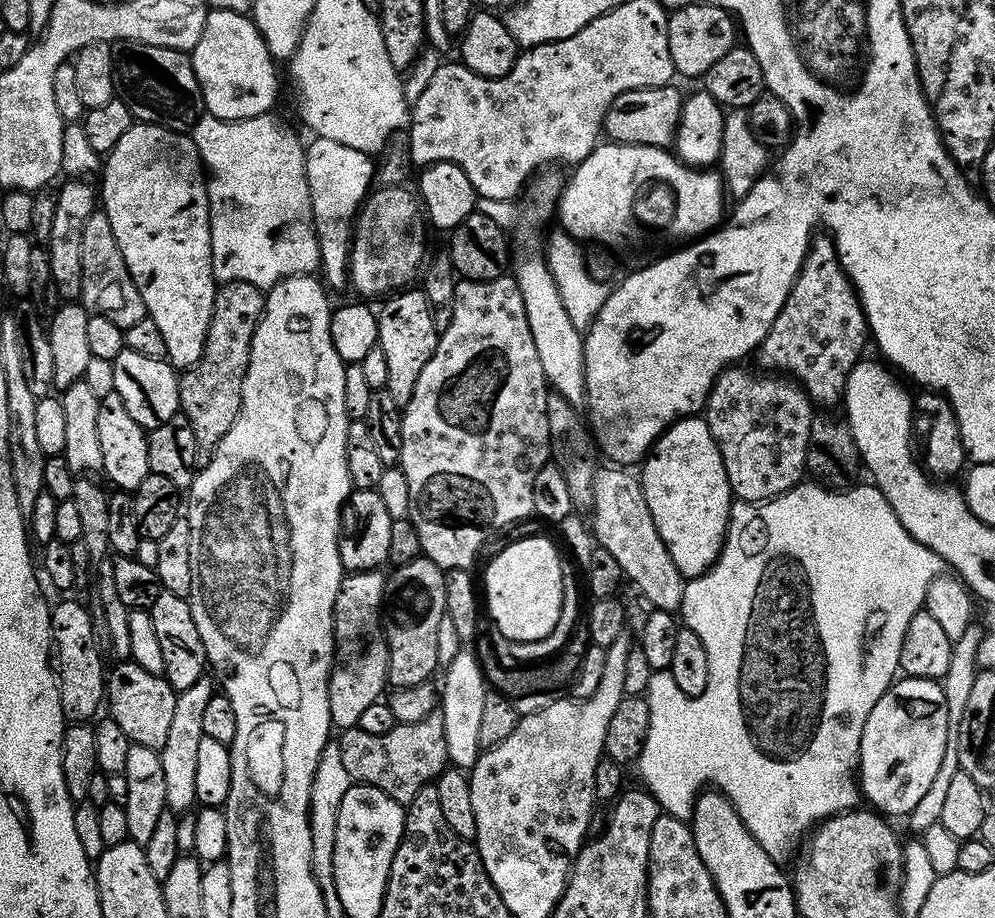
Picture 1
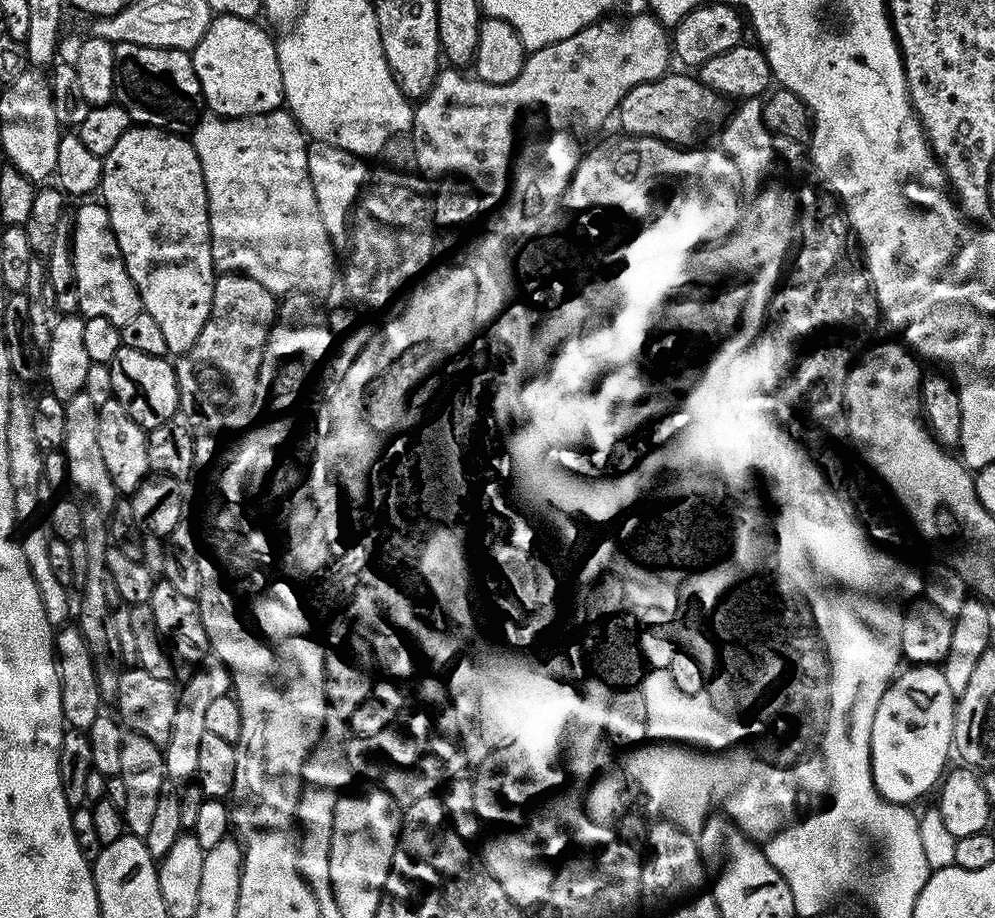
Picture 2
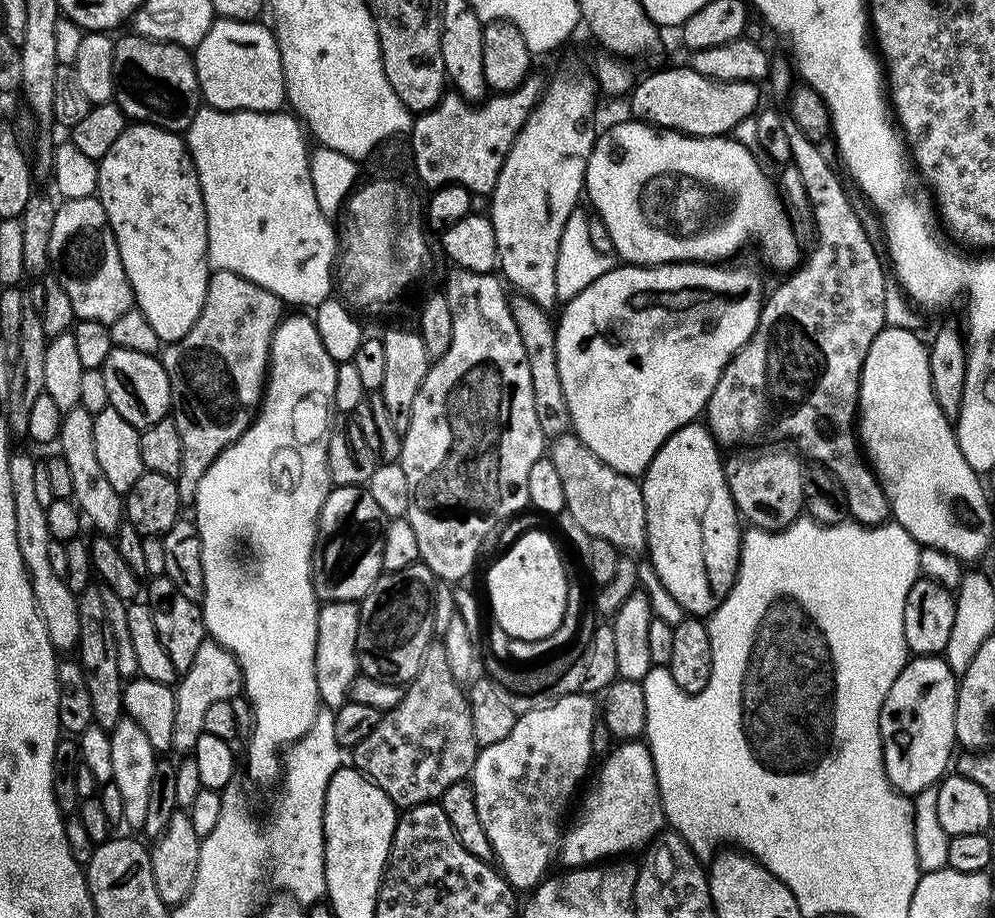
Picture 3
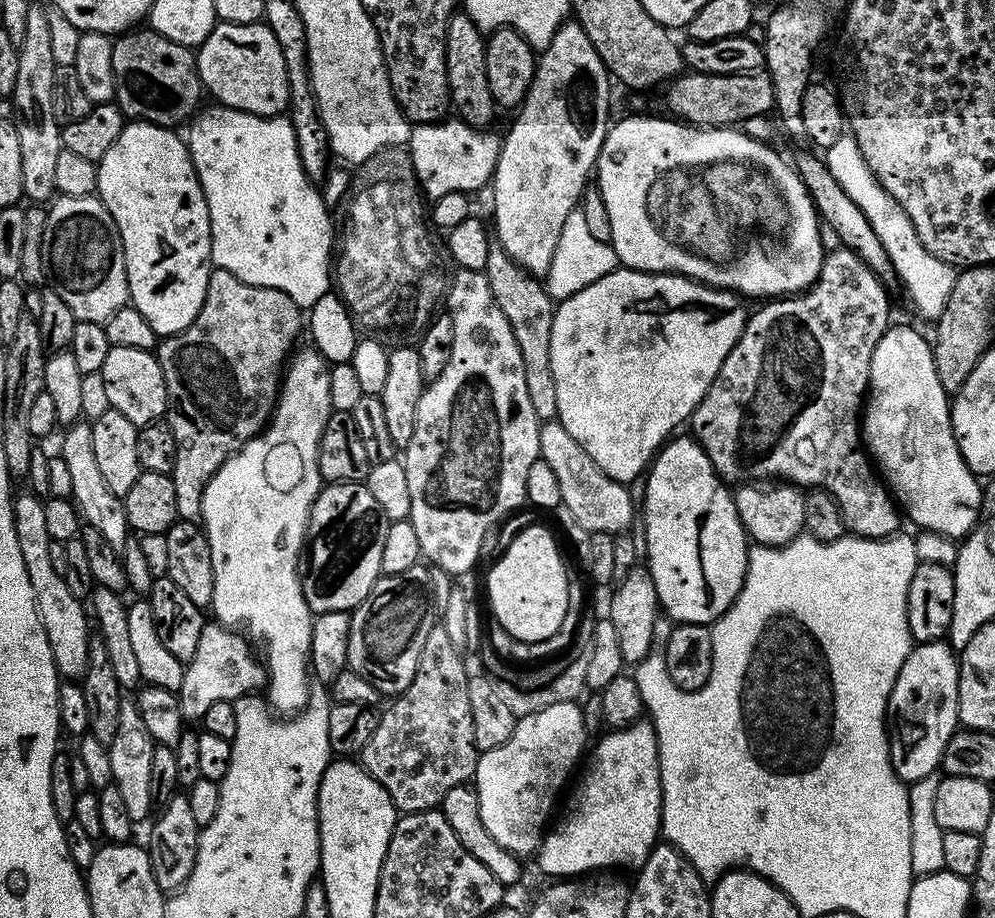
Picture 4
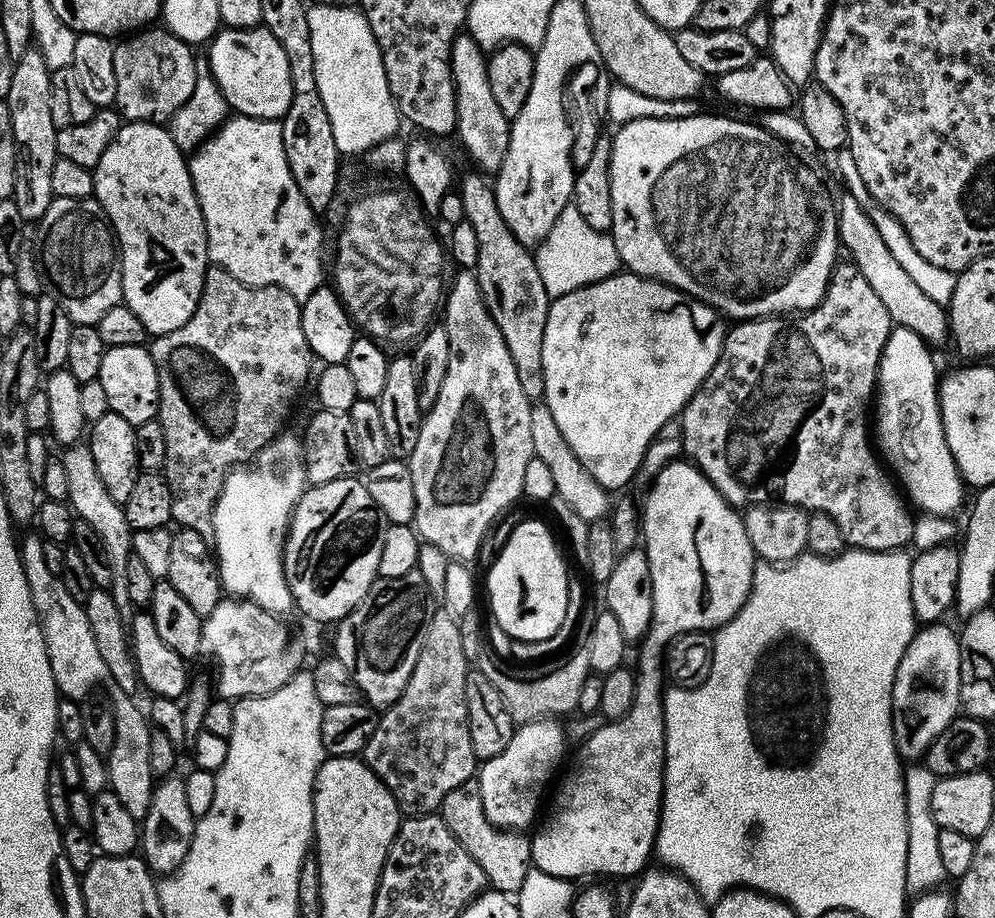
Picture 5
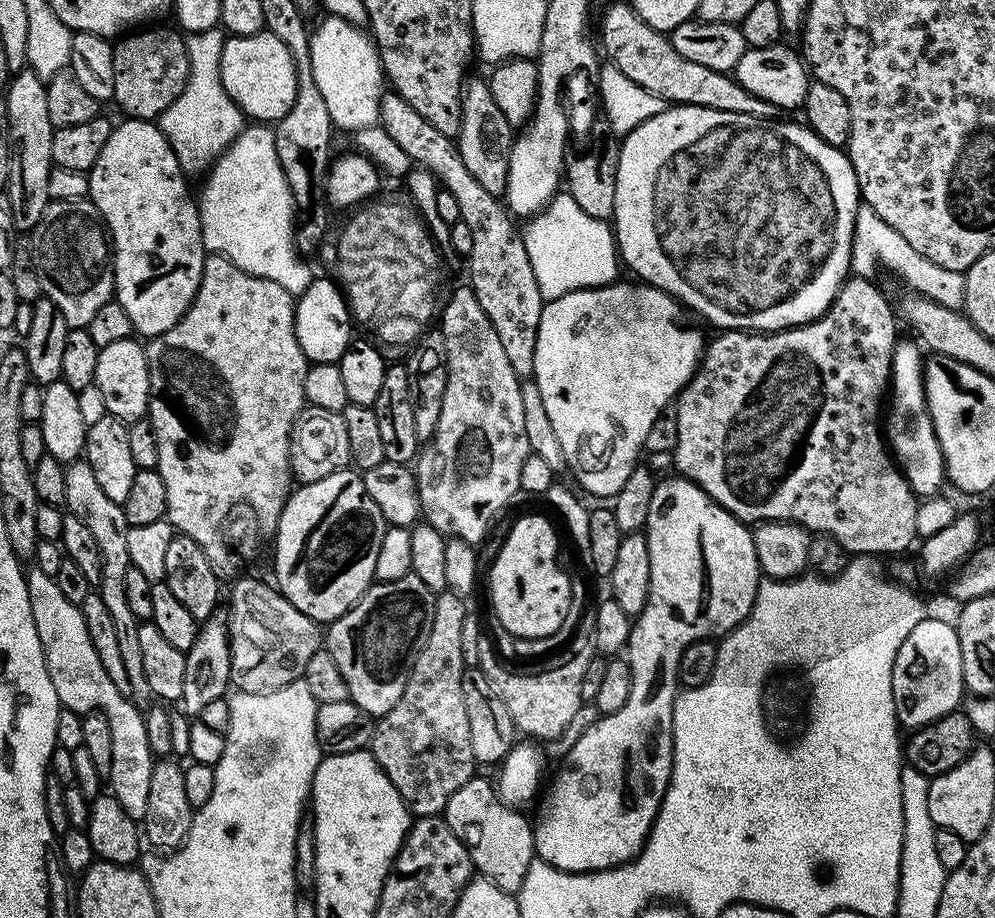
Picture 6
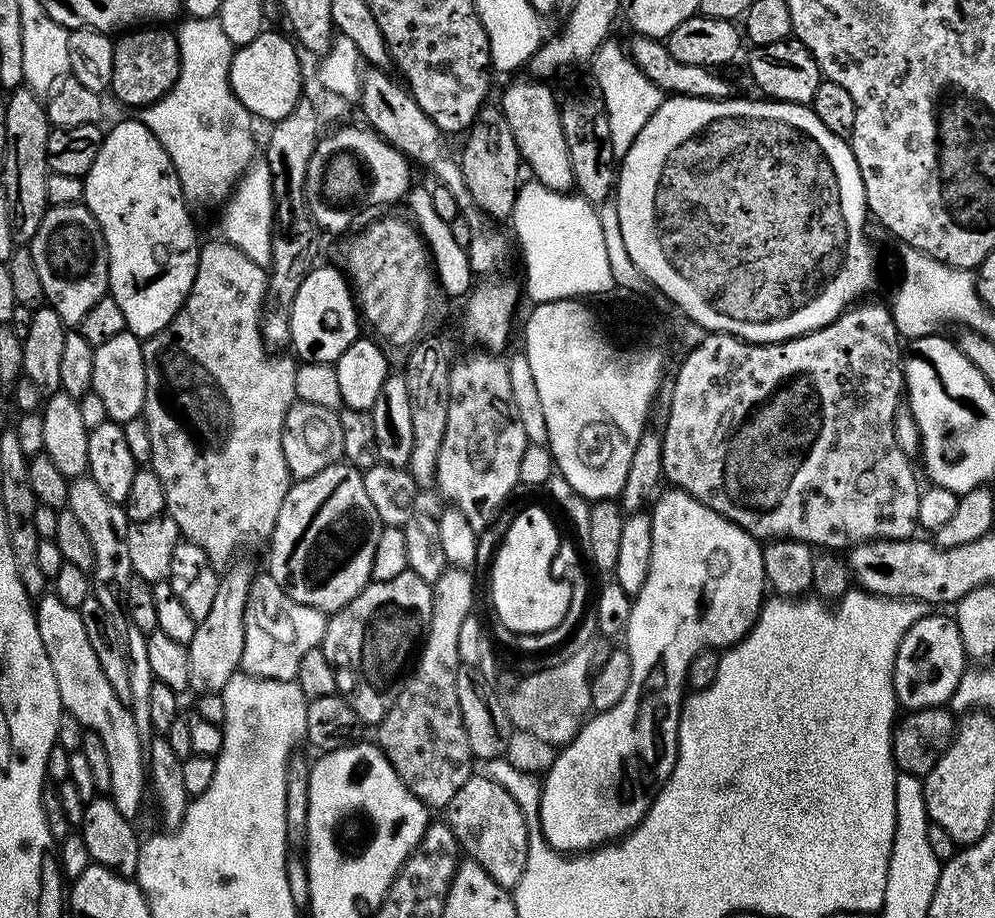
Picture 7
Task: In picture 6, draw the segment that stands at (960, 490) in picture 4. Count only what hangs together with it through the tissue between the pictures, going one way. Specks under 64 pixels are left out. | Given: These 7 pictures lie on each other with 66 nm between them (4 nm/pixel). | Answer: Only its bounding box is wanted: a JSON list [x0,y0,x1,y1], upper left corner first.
[886,339,945,498]

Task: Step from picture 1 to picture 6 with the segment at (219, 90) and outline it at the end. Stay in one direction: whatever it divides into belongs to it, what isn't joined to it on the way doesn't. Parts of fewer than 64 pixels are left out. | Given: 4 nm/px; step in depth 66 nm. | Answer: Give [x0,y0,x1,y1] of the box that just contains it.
[220,30,296,122]

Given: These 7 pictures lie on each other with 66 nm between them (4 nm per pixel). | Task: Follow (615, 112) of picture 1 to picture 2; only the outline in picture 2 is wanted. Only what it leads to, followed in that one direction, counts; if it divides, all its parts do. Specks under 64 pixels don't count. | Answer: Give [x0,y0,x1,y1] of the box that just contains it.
[618,72,730,146]

